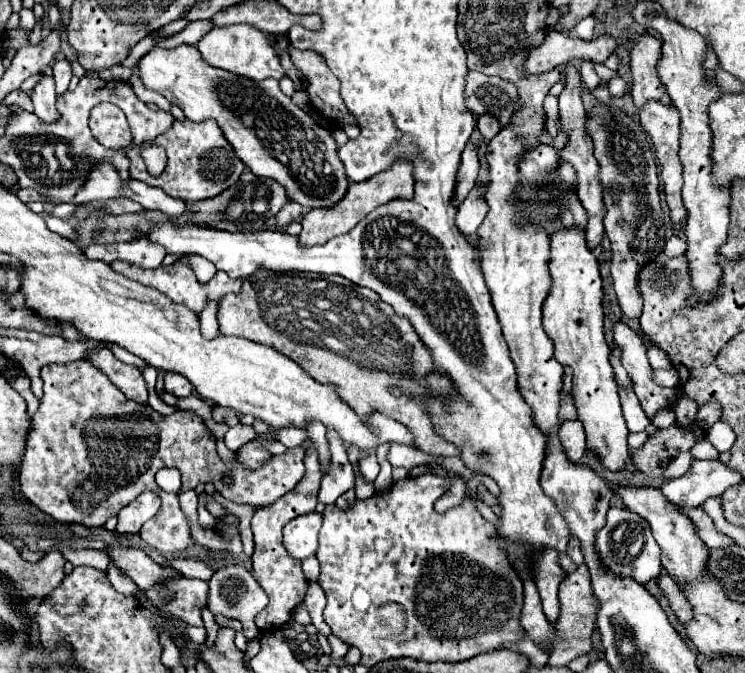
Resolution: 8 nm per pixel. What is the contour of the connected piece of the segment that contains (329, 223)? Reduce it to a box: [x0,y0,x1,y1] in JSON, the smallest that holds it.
[299,160,413,246]

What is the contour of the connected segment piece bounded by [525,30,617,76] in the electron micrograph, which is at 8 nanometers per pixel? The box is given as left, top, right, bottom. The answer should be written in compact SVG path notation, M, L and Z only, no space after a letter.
M547 32L547 40L539 48L531 48L527 54L525 72L527 76L549 72L551 68L563 66L571 60L591 60L591 62L605 62L609 54L613 54L617 40L611 36L599 36L595 40L581 40L569 38L561 32Z

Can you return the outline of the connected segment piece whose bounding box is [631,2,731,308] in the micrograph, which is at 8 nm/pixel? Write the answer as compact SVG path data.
M637 2L631 12L633 20L655 28L663 36L663 58L659 62L659 80L663 82L671 102L681 114L681 150L679 158L683 162L683 204L687 208L687 222L685 222L685 236L687 236L687 262L691 274L691 296L687 304L693 308L697 304L709 304L717 298L721 288L721 262L719 262L719 248L725 244L727 226L729 226L729 188L715 188L711 182L711 128L707 108L711 100L721 96L719 88L713 82L707 82L703 76L703 62L705 62L705 38L681 26L675 20L665 16L665 10L657 2Z

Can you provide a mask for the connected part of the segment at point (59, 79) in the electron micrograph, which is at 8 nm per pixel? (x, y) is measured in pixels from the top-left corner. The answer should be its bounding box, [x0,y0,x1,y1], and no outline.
[53,60,71,94]

